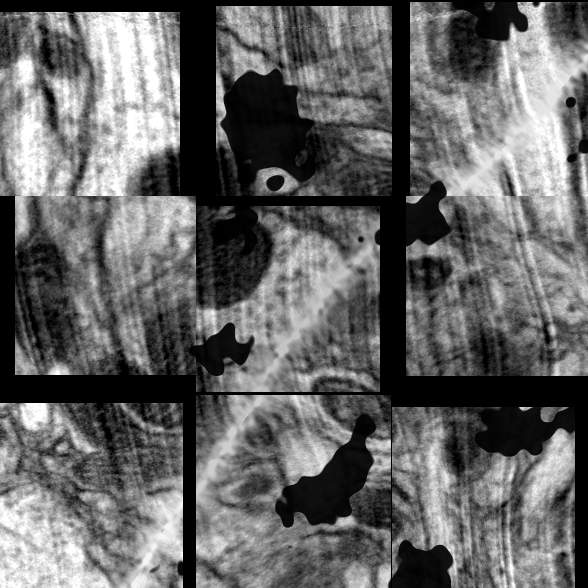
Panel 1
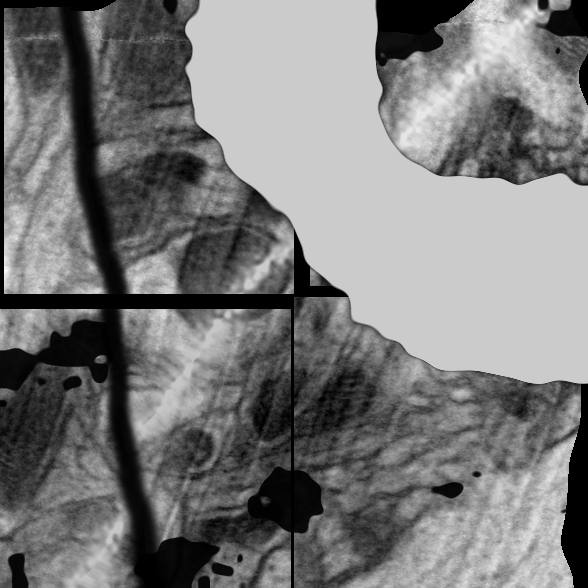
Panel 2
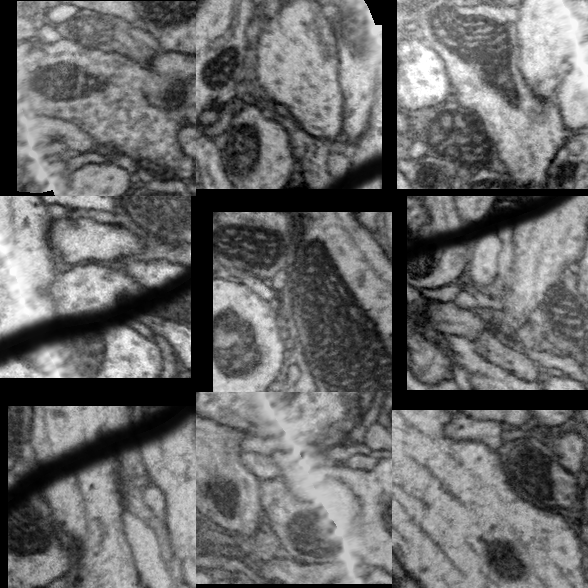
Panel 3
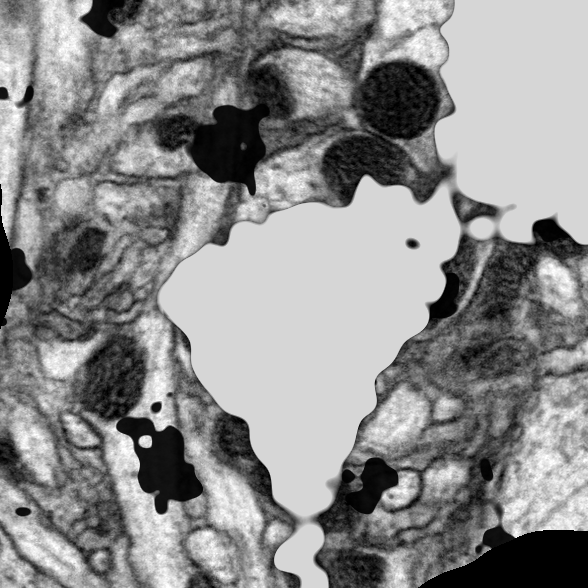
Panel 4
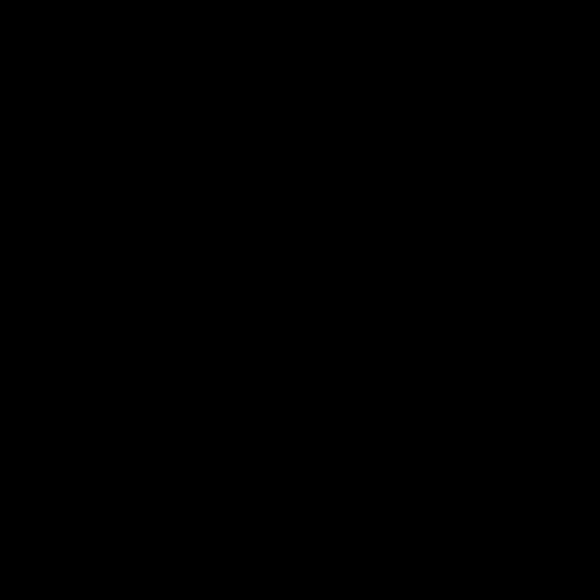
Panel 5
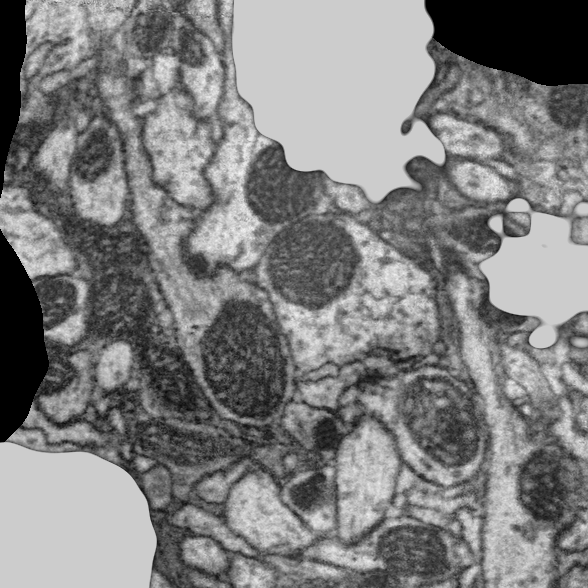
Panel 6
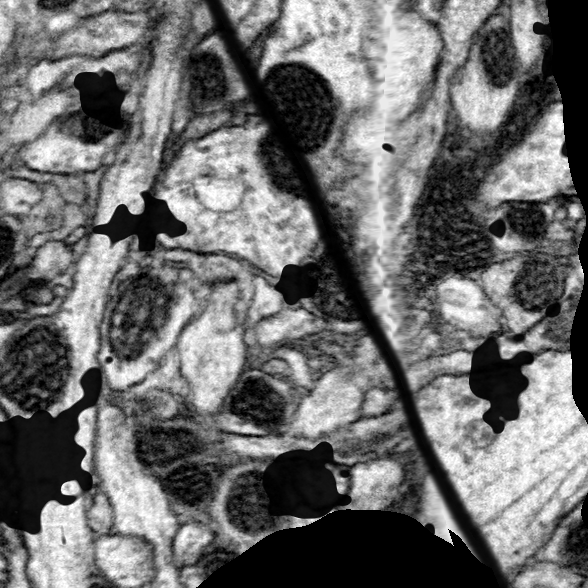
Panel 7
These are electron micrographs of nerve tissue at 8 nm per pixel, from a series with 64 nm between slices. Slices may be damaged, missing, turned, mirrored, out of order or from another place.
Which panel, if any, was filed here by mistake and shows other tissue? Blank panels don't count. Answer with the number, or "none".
none

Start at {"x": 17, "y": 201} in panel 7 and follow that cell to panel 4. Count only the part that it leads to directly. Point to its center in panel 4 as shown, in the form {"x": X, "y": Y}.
{"x": 114, "y": 202}

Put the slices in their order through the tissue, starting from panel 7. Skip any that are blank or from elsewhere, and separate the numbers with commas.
7, 4, 6, 1, 2, 3

